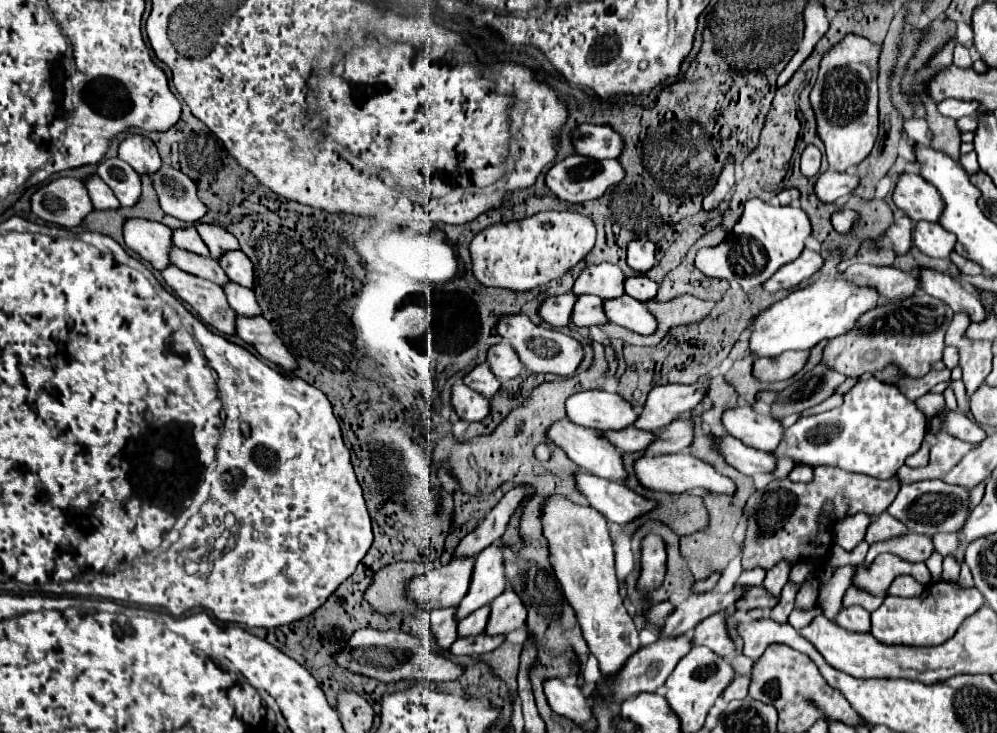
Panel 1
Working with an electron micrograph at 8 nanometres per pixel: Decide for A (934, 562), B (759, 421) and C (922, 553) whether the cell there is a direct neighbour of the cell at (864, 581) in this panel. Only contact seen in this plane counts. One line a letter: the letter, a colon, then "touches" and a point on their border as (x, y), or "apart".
A: touches (929, 571)
B: apart
C: touches (895, 555)

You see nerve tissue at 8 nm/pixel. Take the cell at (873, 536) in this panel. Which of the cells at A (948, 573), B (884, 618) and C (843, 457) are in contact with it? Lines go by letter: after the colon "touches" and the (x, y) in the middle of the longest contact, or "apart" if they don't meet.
A: apart
B: apart
C: apart

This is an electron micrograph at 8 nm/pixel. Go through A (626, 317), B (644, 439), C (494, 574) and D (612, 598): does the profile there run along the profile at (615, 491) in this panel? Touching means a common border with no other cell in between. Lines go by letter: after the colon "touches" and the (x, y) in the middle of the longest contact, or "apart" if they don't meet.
A: apart
B: apart
C: apart
D: touches (599, 512)

